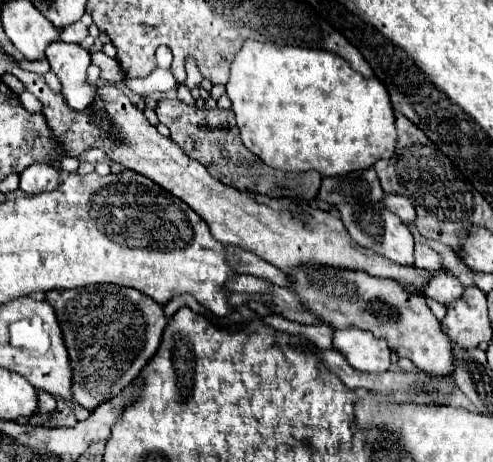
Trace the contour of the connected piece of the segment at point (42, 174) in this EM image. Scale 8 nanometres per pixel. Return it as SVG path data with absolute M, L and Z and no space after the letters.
M32 164L20 174L20 190L34 196L50 192L58 186L60 172L50 164Z

